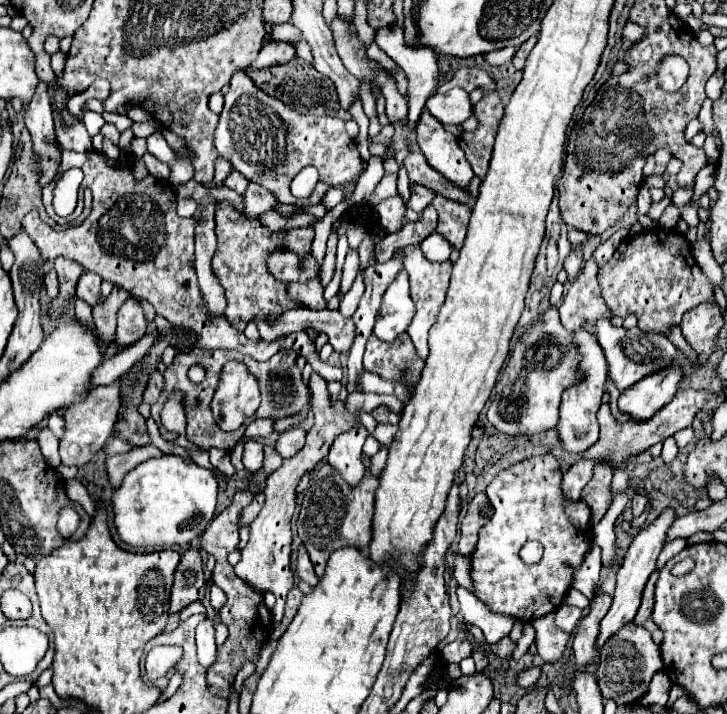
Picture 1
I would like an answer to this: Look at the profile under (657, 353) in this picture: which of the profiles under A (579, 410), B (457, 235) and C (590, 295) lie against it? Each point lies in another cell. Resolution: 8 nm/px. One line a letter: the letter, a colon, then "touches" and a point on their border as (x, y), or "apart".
A: touches (603, 353)
B: apart
C: touches (602, 316)

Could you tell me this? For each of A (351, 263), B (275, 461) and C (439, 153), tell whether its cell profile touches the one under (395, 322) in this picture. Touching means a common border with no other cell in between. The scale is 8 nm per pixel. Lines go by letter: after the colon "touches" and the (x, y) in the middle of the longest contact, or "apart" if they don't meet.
A: apart
B: apart
C: apart

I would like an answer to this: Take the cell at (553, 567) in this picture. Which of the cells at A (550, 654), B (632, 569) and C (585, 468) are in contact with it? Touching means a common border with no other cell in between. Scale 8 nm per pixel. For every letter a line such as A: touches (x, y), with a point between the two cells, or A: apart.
A: touches (543, 616)
B: apart
C: touches (562, 491)

